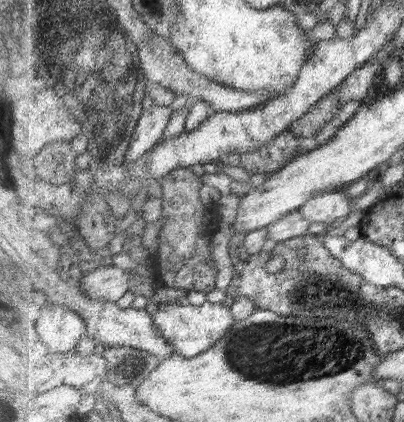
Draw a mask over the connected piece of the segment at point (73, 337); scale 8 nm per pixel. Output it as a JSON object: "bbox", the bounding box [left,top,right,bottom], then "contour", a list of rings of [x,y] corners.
{"bbox":[37,305,88,354],"contour":[[[49,305],[37,321],[41,339],[57,354],[67,353],[88,333],[86,319],[64,305]]]}

